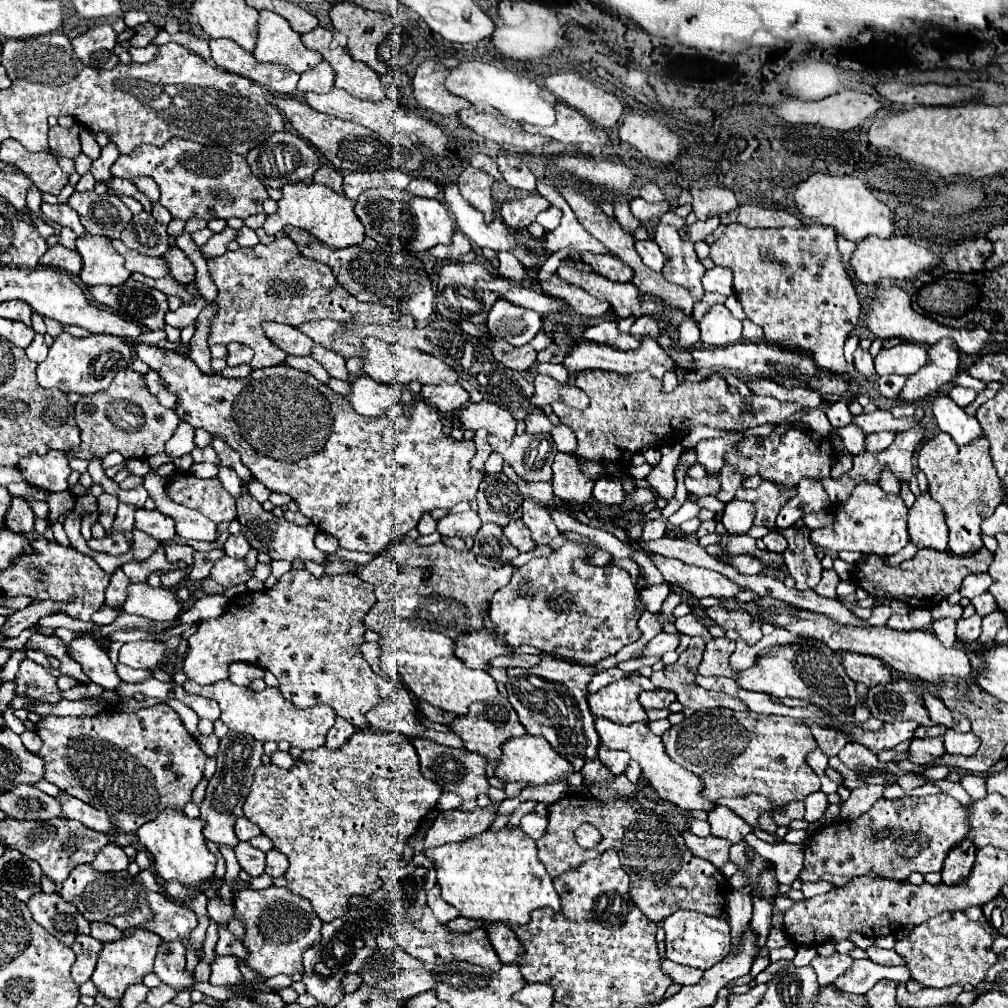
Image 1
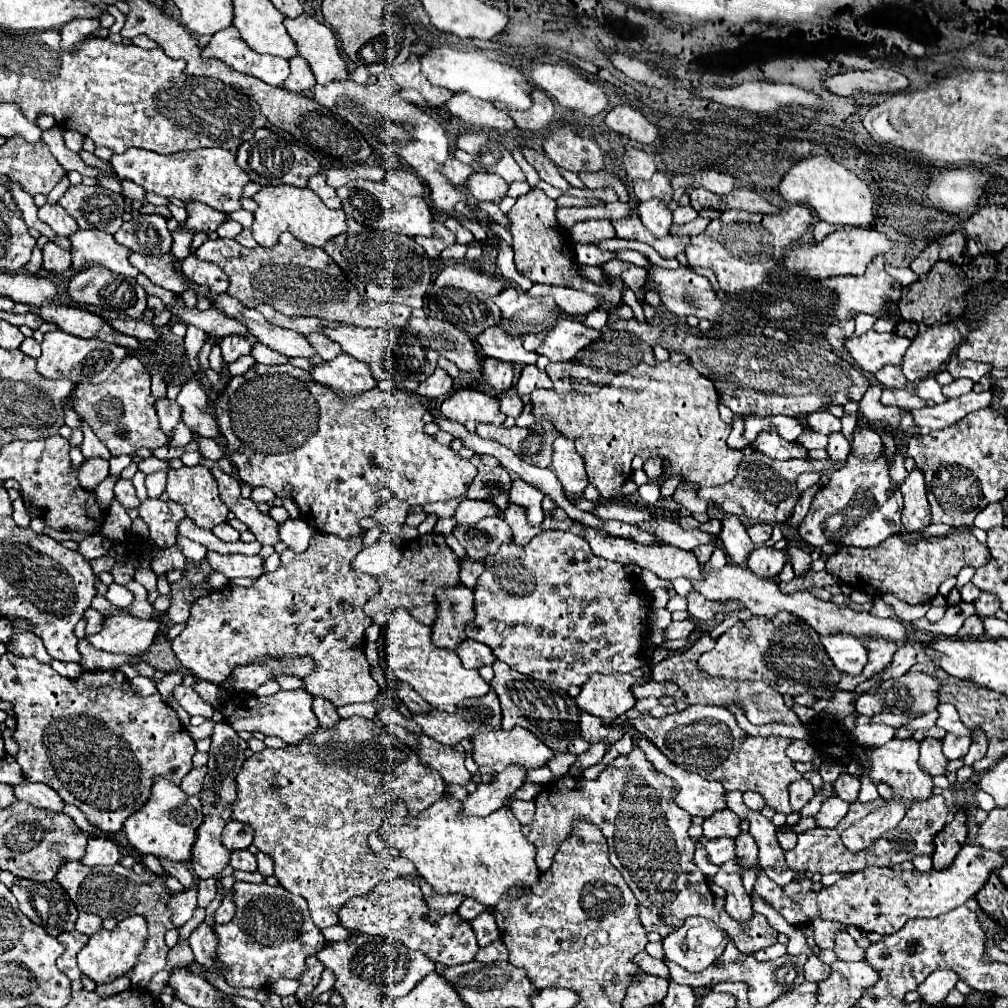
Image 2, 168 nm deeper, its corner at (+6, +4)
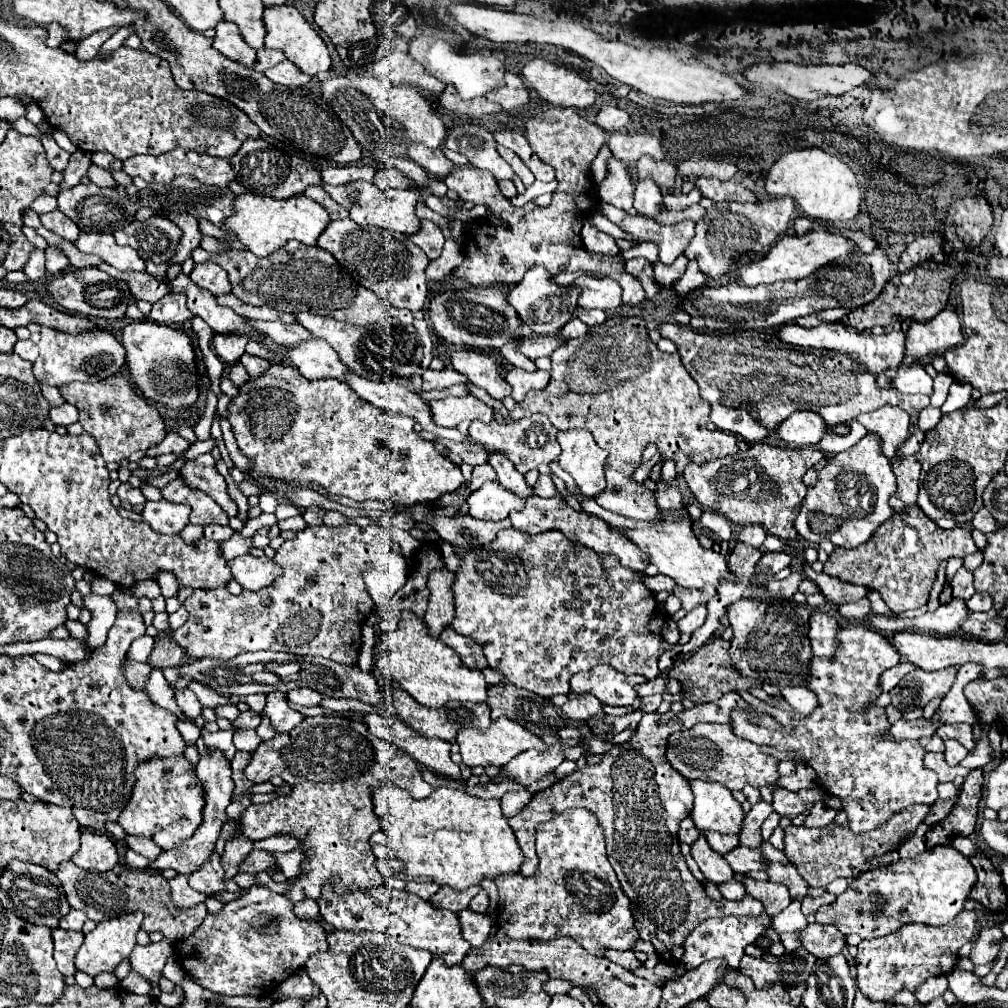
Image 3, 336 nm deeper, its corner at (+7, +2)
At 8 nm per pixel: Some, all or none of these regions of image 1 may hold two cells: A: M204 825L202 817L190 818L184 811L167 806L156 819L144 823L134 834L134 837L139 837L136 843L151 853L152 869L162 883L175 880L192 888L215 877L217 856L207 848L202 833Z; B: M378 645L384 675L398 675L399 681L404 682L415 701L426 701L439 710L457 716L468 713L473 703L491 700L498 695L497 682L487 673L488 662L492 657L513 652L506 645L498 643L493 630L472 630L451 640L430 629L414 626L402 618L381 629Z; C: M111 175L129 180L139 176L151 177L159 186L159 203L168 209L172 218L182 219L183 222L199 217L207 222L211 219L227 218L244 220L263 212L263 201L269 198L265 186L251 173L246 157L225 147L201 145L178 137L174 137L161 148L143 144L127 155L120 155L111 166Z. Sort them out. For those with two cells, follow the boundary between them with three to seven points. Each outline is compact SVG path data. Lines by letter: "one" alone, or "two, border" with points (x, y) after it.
A: one
B: two, border (454, 640), (454, 654), (463, 663), (470, 668), (486, 670)
C: one

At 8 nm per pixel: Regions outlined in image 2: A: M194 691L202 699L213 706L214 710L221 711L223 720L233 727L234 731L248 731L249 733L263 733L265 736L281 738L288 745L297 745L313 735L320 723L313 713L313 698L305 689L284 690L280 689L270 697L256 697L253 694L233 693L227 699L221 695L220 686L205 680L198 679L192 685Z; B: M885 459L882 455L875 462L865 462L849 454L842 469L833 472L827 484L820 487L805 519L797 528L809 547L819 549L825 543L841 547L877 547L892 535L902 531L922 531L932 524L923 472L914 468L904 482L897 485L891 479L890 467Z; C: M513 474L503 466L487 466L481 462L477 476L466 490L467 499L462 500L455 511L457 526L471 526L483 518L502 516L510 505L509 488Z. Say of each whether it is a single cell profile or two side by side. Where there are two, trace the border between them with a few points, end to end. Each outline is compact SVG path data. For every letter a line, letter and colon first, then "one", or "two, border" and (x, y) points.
A: one
B: two, border (900, 485), (899, 490), (903, 499), (900, 520), (903, 530)
C: two, border (467, 498), (489, 500), (496, 507), (498, 515)

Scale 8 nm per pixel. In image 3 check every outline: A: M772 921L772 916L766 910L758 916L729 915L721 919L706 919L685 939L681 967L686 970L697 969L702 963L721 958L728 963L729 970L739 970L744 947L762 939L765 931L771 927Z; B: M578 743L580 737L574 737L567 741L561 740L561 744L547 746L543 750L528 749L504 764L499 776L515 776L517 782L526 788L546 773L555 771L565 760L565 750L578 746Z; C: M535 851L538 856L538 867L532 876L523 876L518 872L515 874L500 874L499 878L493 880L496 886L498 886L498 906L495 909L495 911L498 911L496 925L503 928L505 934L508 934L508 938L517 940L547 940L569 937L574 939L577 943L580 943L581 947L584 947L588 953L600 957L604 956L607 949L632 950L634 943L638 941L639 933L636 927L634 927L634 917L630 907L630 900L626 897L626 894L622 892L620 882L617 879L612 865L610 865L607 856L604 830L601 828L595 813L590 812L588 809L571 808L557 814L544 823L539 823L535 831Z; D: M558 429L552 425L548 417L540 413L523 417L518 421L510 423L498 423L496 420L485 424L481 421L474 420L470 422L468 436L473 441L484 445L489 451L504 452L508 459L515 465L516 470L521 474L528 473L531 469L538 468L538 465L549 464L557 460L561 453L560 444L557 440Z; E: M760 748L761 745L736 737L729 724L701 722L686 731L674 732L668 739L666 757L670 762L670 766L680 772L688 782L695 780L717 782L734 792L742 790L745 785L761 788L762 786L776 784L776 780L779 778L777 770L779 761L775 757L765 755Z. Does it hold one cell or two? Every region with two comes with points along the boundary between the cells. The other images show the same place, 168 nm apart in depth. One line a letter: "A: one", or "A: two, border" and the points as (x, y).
A: one
B: one
C: one
D: one
E: one

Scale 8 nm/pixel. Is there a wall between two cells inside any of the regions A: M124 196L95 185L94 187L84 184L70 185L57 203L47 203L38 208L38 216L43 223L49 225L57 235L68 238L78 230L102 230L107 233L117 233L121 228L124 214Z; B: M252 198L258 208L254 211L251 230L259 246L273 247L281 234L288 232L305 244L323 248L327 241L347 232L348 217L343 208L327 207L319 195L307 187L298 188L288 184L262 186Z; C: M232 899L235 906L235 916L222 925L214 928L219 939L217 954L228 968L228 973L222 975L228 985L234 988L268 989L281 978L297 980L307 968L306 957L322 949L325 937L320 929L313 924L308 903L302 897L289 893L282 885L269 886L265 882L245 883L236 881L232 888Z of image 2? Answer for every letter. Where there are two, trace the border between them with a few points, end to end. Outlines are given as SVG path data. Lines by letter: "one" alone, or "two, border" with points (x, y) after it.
A: two, border (58, 201), (76, 222), (78, 229)
B: one
C: one

